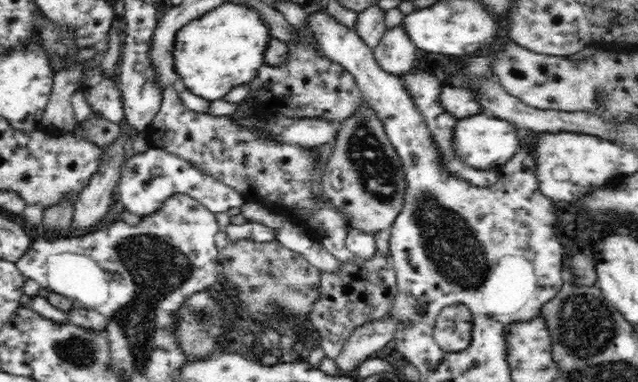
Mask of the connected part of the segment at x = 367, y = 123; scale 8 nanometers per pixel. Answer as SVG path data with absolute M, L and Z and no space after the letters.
M361 98L353 116L338 124L332 155L322 174L324 194L331 196L333 205L345 216L353 229L375 235L390 228L401 212L406 193L405 171L401 157L390 144L385 125Z

